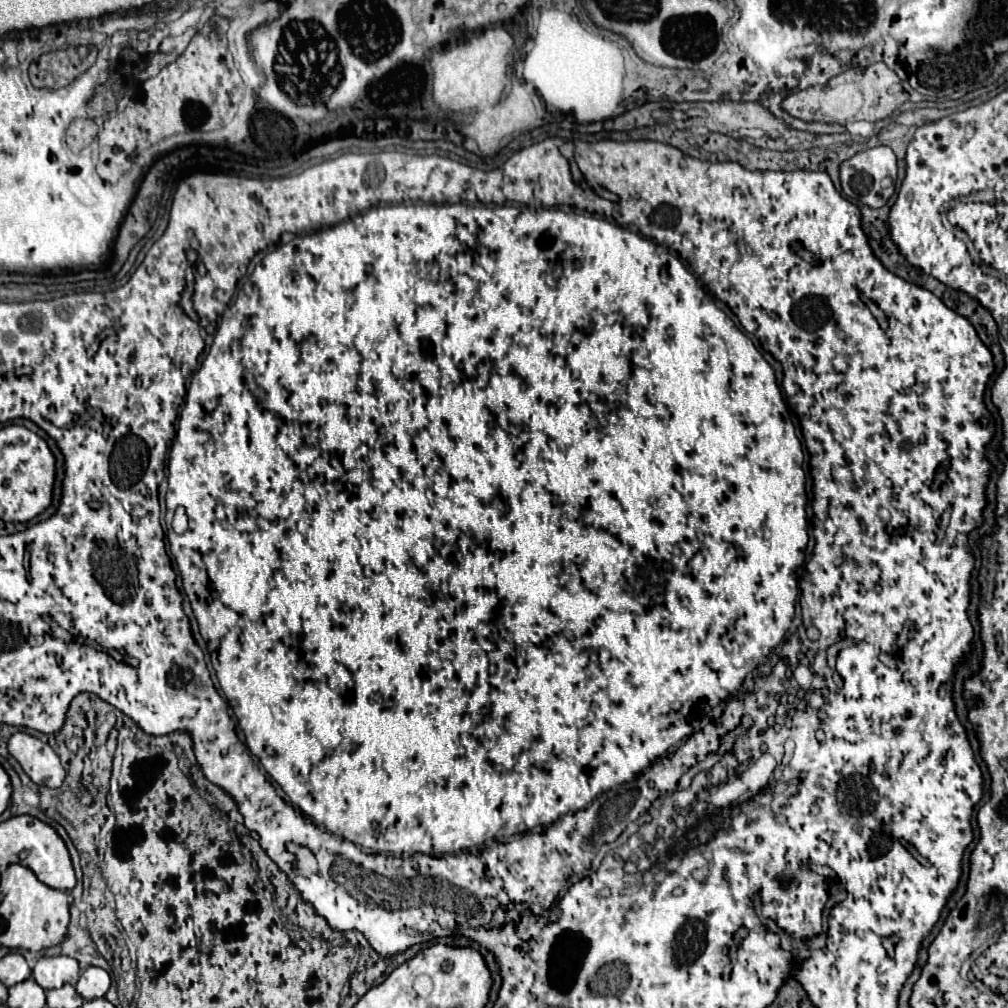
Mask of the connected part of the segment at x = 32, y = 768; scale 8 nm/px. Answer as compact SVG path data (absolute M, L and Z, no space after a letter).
M18 731L8 739L8 753L20 763L24 773L36 785L50 789L58 789L62 785L66 771L48 743Z

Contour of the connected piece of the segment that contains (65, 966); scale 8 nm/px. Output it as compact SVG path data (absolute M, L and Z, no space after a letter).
M42 957L32 969L32 979L42 987L42 989L56 989L66 983L76 985L78 983L78 961L72 957Z

